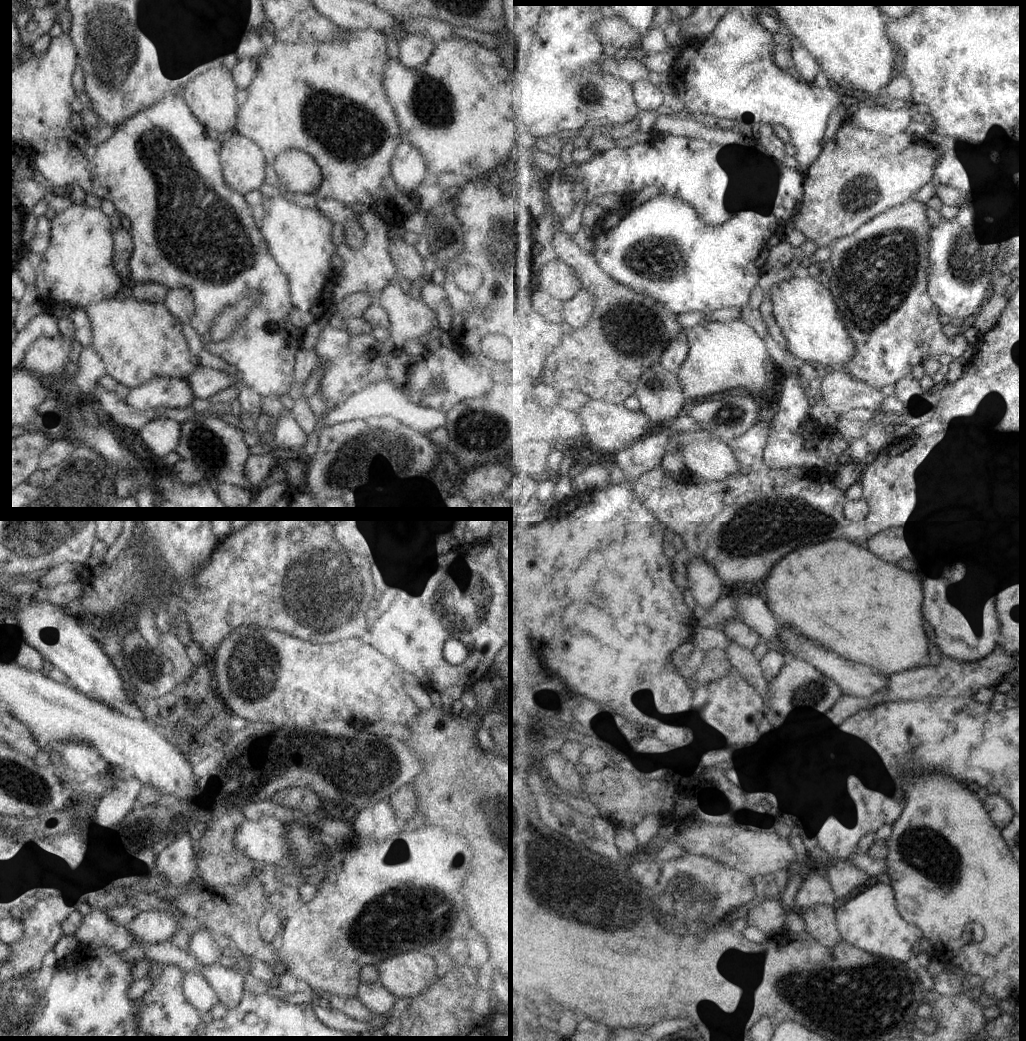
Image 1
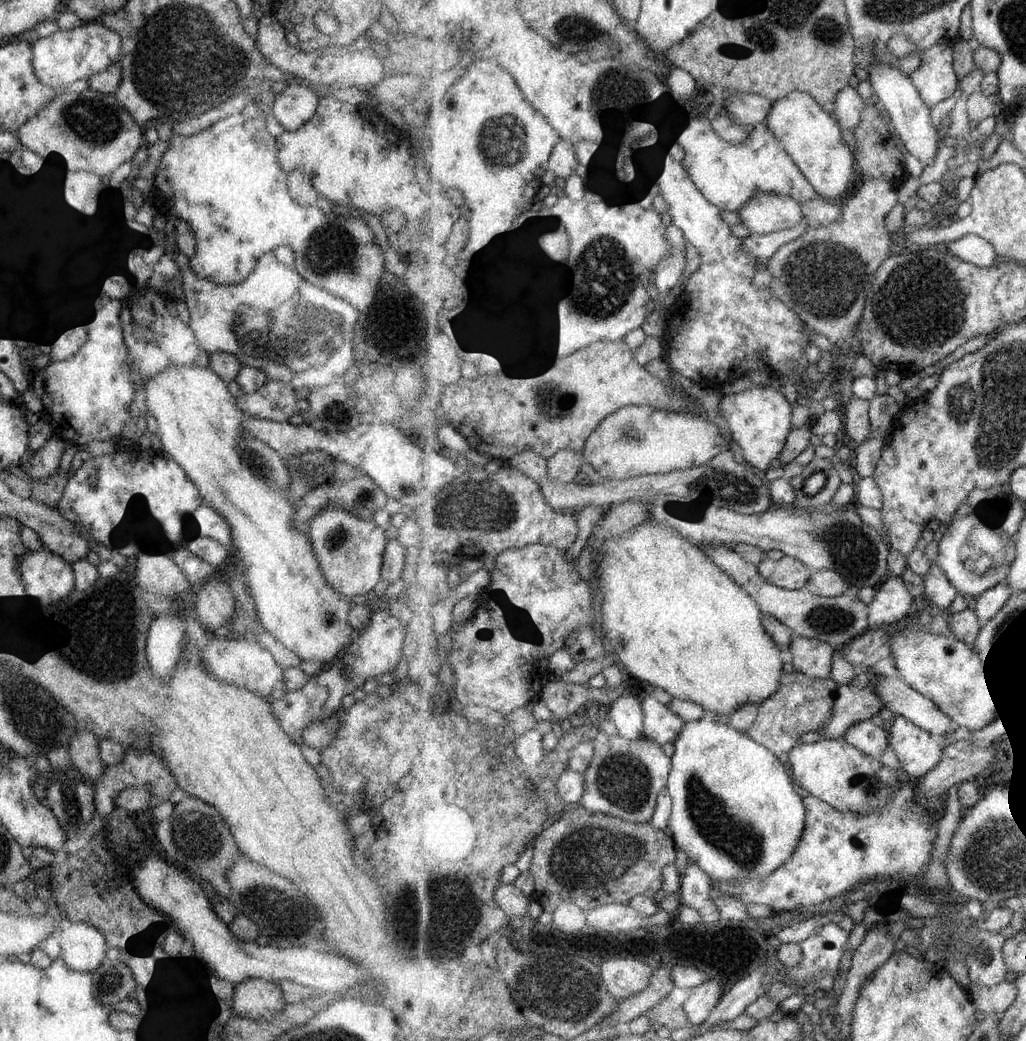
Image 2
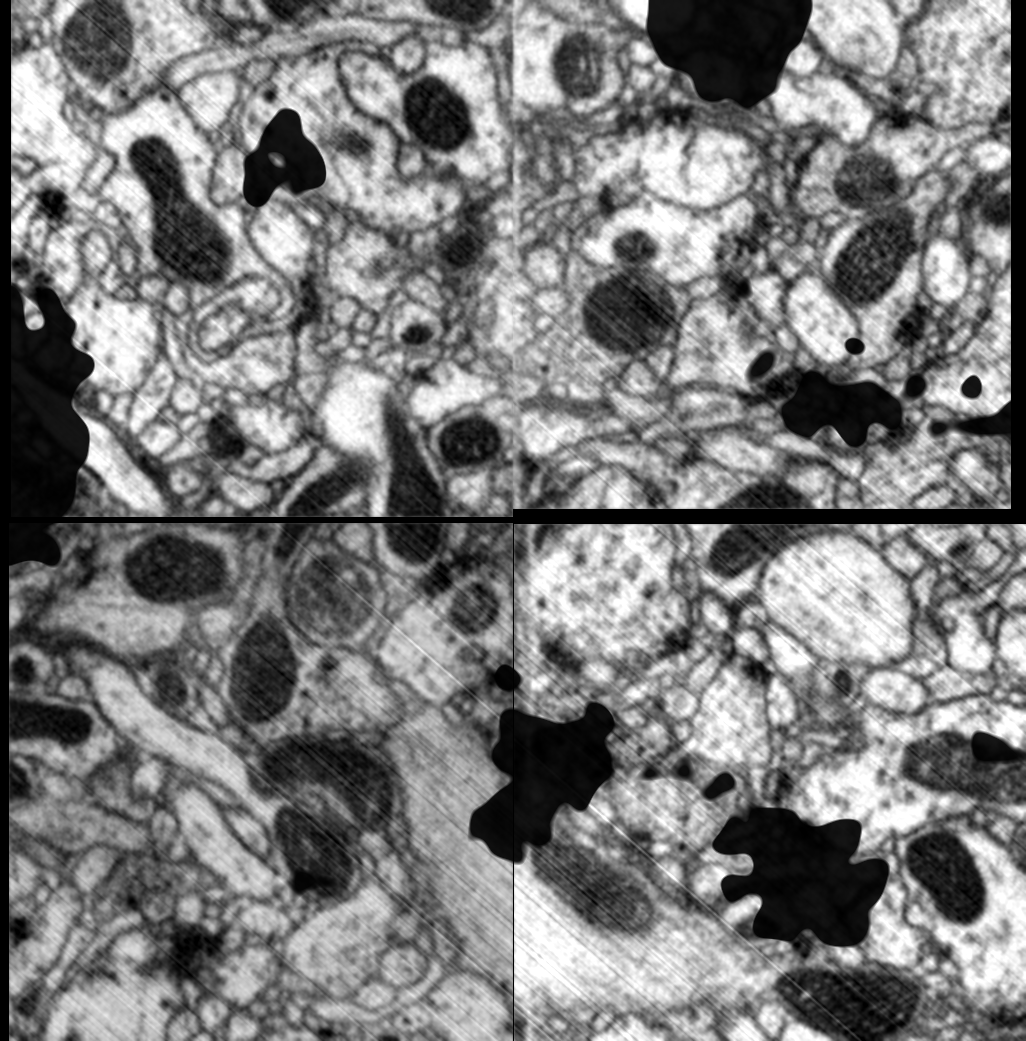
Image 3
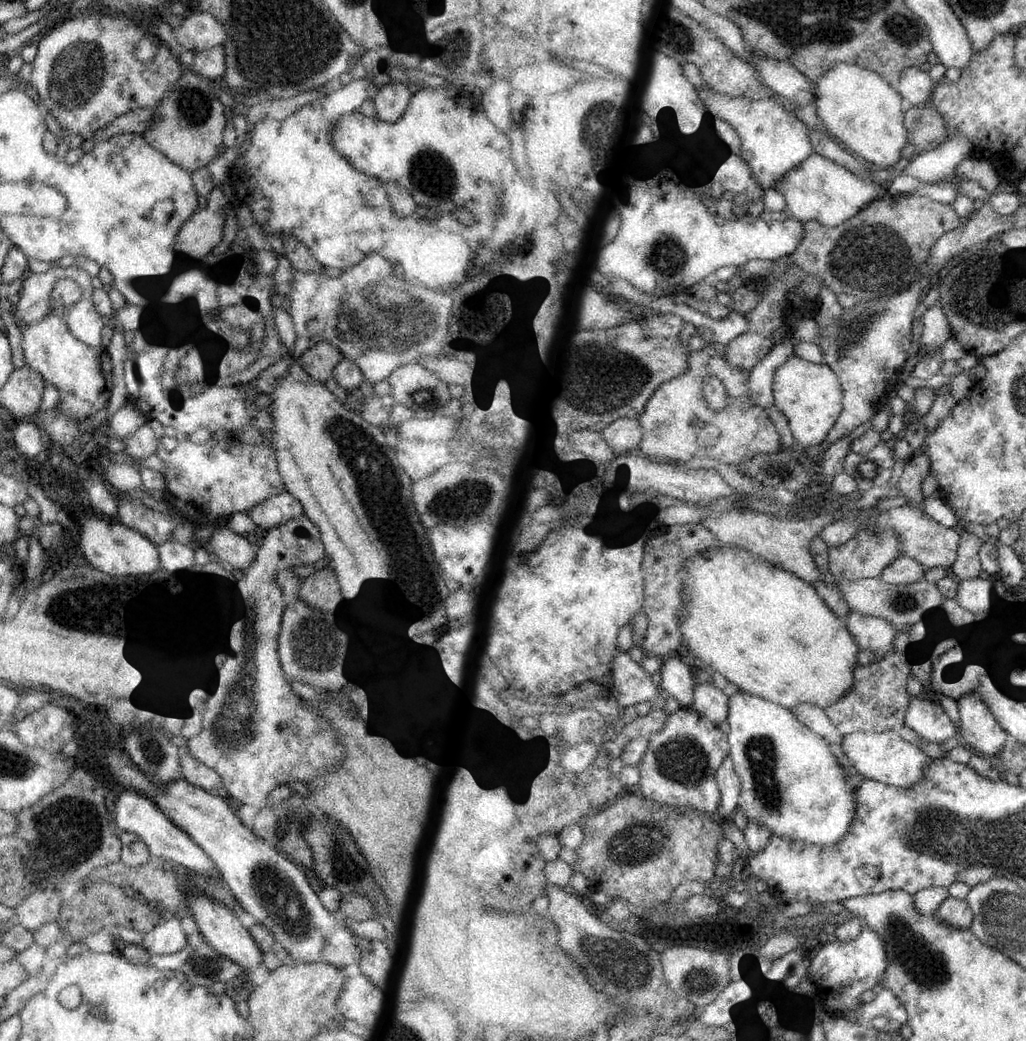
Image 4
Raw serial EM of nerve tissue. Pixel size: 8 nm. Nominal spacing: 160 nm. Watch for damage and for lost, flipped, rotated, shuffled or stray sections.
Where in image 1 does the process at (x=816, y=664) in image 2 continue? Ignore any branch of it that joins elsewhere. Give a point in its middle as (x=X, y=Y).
(x=894, y=545)

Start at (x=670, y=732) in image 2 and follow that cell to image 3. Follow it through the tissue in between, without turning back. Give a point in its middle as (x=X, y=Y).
(x=751, y=642)

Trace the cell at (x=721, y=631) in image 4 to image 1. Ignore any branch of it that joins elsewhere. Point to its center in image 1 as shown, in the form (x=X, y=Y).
(x=843, y=597)

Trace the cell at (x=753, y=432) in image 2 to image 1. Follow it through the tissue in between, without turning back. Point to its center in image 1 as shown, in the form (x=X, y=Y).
(x=809, y=316)

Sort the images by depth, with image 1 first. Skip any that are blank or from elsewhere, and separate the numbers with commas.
1, 3, 4, 2

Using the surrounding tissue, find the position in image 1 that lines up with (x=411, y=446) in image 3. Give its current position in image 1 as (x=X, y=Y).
(x=411, y=436)

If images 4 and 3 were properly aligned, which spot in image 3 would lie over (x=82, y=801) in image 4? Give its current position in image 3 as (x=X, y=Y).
(x=112, y=760)

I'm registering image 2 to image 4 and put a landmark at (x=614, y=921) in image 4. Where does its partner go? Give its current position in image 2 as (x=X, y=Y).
(x=559, y=937)

